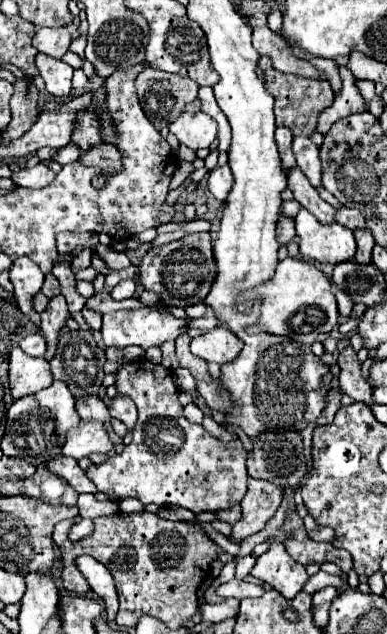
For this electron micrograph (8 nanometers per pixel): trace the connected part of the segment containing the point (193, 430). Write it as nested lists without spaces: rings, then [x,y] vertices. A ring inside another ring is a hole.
[[[129,361],[119,365],[117,373],[117,391],[131,397],[139,409],[139,419],[133,429],[133,441],[125,445],[121,453],[111,455],[101,465],[91,465],[85,475],[95,483],[95,487],[105,493],[111,501],[119,501],[125,497],[135,497],[143,505],[179,505],[193,513],[205,511],[221,511],[239,503],[247,491],[247,451],[239,439],[223,445],[217,437],[209,435],[201,425],[189,423],[183,415],[183,405],[179,403],[179,389],[171,379],[171,371],[163,365],[155,365],[151,361]]]

